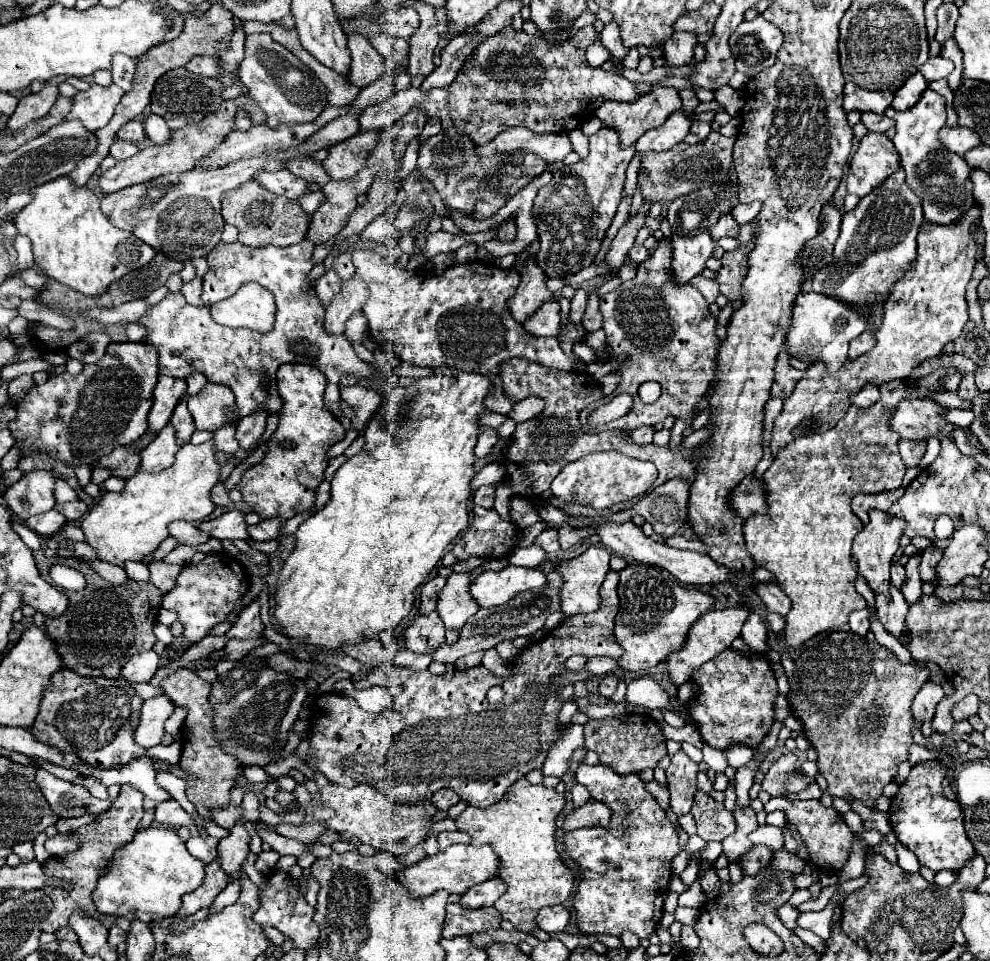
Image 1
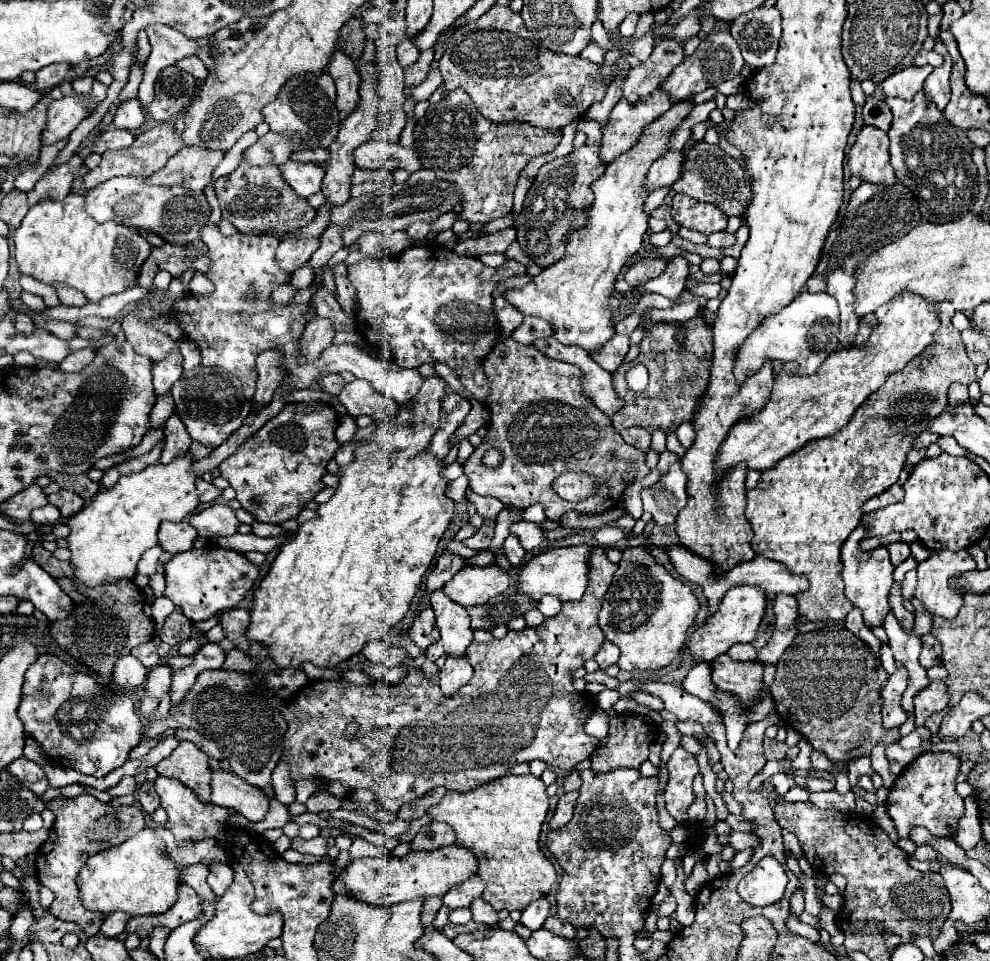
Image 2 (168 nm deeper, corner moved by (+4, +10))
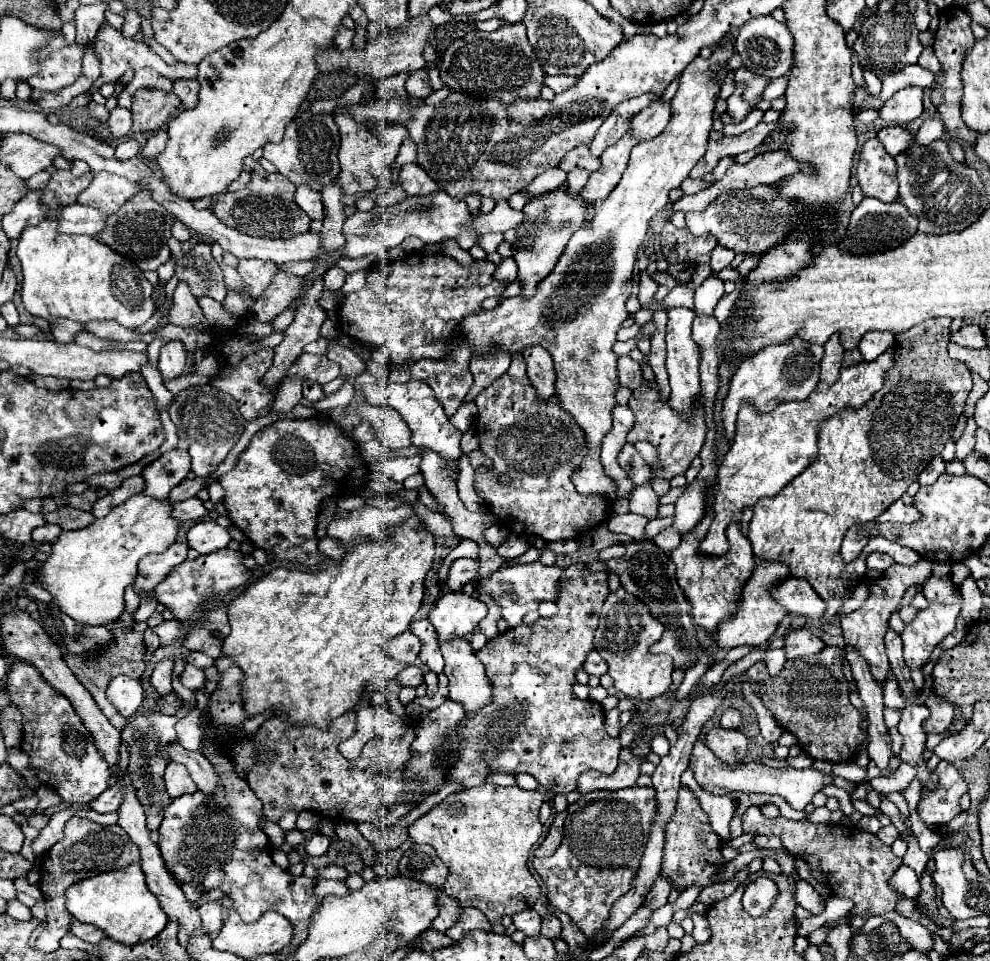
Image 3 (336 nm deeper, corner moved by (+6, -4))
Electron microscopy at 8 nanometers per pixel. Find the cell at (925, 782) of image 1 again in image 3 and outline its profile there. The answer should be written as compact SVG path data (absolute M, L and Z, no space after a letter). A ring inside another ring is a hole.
M941 760L935 772L941 778L937 790L923 792L919 802L919 818L931 828L949 824L961 812L959 798L967 792L967 782L951 762Z

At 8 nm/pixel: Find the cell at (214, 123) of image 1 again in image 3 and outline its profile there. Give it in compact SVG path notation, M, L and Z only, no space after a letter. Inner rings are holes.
M109 172L95 174L93 182L77 196L77 202L83 206L101 208L107 216L115 214L133 194L137 194L137 186L129 180L117 180L117 176Z

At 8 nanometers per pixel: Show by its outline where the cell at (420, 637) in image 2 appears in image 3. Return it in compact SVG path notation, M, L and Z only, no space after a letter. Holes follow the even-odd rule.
M403 632L401 636L395 636L389 644L385 644L383 652L389 658L395 658L397 662L403 664L415 664L419 660L419 650L421 650L421 642L413 632Z

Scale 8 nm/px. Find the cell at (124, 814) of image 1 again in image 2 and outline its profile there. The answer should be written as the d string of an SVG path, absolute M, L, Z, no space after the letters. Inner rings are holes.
M81 794L75 798L55 798L51 800L51 810L57 816L51 834L47 842L37 850L35 870L37 880L51 888L55 894L53 904L49 906L49 912L59 920L71 920L75 922L87 936L97 934L103 924L103 914L91 912L81 906L79 902L79 888L77 888L77 876L83 864L87 862L87 856L105 850L109 846L121 844L133 834L137 834L141 828L145 828L143 812L137 804L131 806L111 806L107 802L101 802L93 798L91 794Z

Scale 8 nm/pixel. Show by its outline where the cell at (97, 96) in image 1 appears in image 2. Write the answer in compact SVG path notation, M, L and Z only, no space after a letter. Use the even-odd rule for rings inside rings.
M99 80L93 82L91 92L87 94L71 94L63 96L61 100L53 100L49 106L49 120L47 120L47 130L41 134L43 144L55 144L59 140L65 140L75 126L87 118L95 106L99 106L105 100L107 86L101 84Z

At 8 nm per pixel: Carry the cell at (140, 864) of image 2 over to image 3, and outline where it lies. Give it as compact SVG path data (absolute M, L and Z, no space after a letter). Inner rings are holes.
M131 864L129 868L103 872L87 880L81 880L69 886L65 896L67 896L65 906L75 920L103 930L107 938L121 944L147 942L167 926L167 916L165 912L161 912L157 898L149 892L139 864Z

